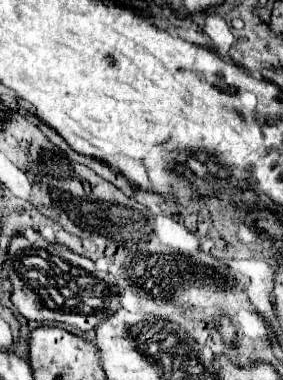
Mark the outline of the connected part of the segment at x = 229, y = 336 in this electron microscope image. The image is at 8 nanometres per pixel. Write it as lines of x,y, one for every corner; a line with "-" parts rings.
222,315
218,321
218,333
224,343
236,343
236,327
226,315

